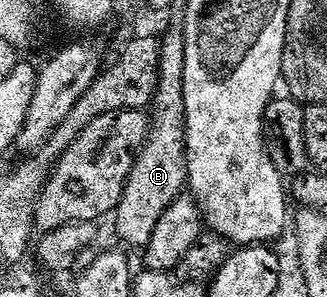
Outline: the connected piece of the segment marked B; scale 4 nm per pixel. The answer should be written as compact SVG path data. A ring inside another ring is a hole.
M177 22L165 32L165 37L160 37L159 66L157 67L157 93L153 95L151 105L151 123L149 137L141 151L137 153L137 160L133 163L131 174L125 183L123 198L115 209L117 216L117 236L125 244L137 250L144 249L151 240L151 234L155 232L155 226L159 226L159 218L175 202L175 198L186 191L185 179L185 103L183 102L183 66L185 65L185 26Z

